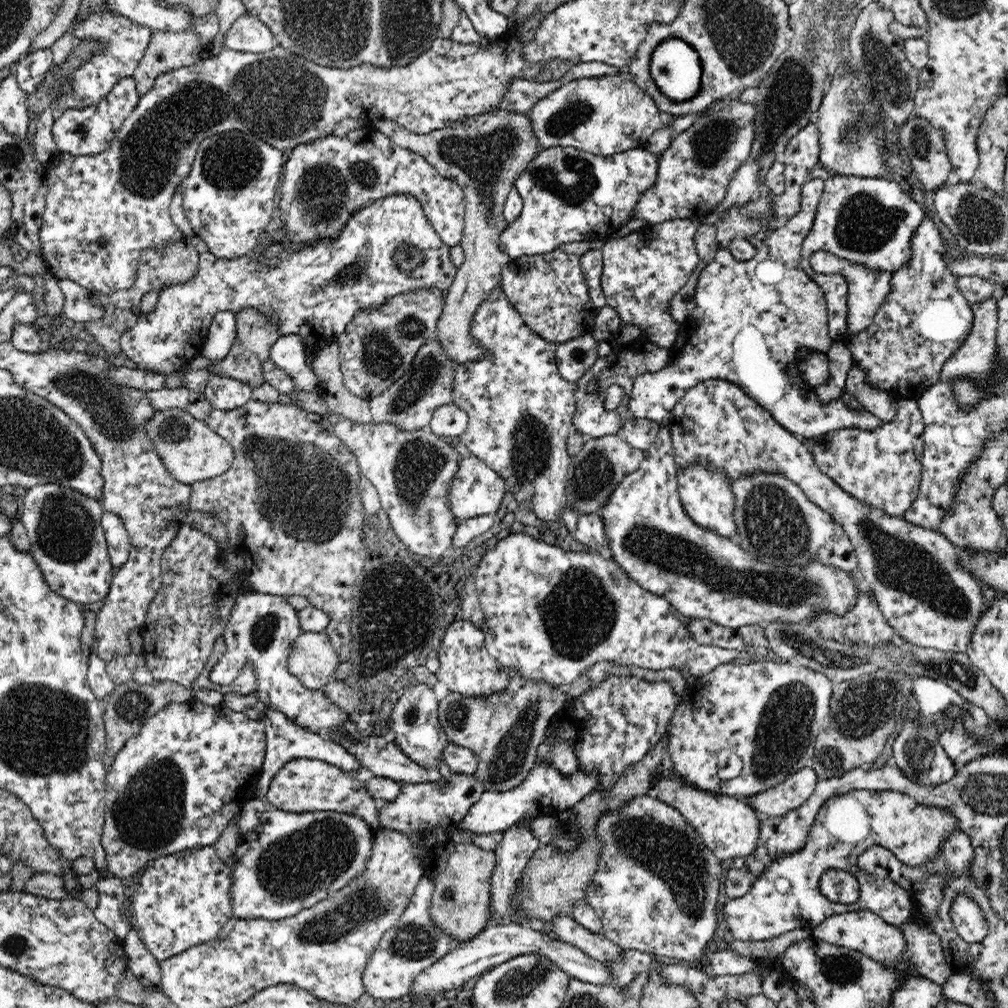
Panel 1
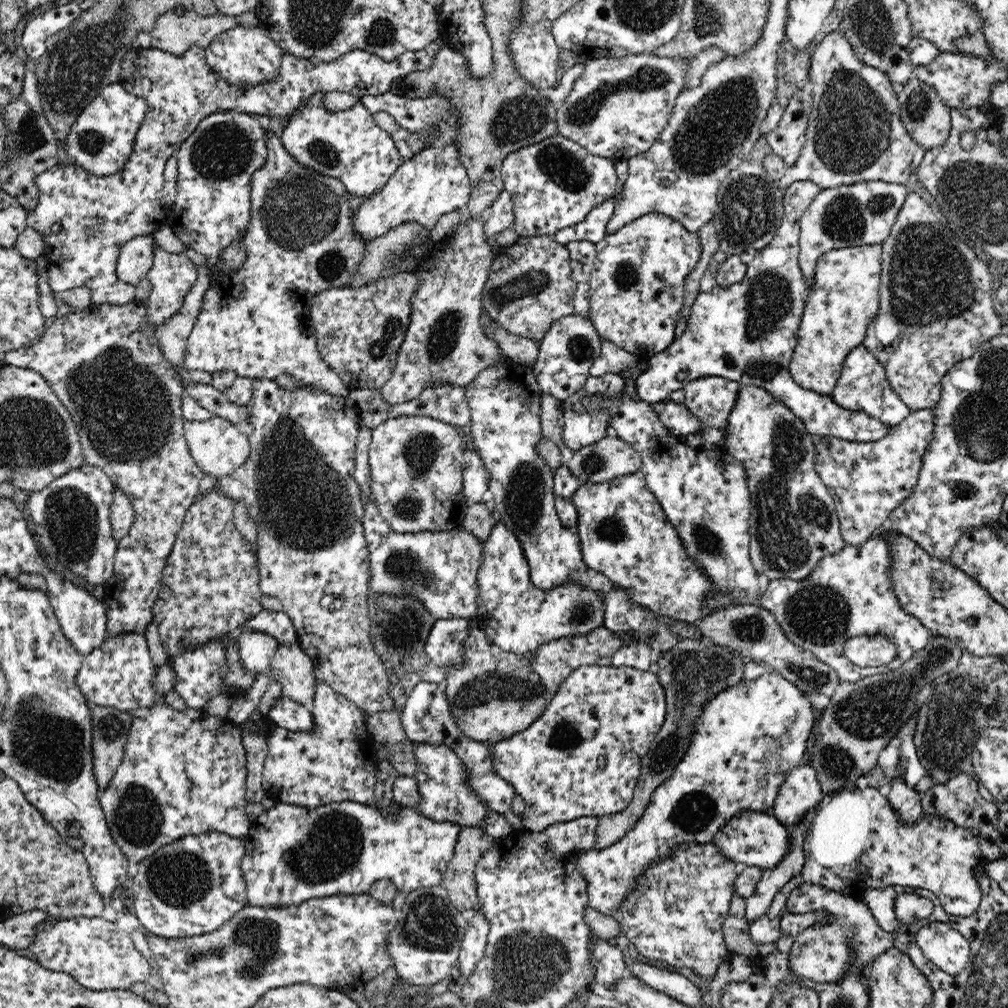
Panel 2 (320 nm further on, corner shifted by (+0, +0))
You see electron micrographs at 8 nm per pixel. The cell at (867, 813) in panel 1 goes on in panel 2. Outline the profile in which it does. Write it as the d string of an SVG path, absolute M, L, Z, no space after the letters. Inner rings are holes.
M855 786L844 787L840 790L836 790L832 793L827 794L823 799L815 806L814 818L812 818L812 823L807 828L806 836L804 836L803 844L803 855L805 856L805 864L801 874L792 878L781 892L774 898L774 901L768 909L768 914L762 916L760 920L752 922L749 924L749 936L752 939L752 943L756 945L767 945L770 943L776 944L777 940L781 937L781 919L787 914L788 911L786 908L786 903L788 901L789 895L796 888L804 886L804 884L812 884L813 886L822 886L823 888L828 888L828 890L836 893L841 893L842 895L849 895L858 901L863 901L863 893L867 890L872 889L882 889L892 886L893 888L902 888L902 887L911 887L916 890L923 890L930 892L937 897L937 902L939 907L943 908L948 914L954 916L973 916L978 910L979 904L983 898L982 887L980 887L980 881L978 881L978 874L980 870L985 870L984 864L986 861L983 858L981 848L978 842L978 839L972 834L968 829L958 827L950 819L944 817L924 817L920 818L917 823L913 825L900 825L896 815L894 815L894 810L890 809L890 803L888 803L887 797L882 796L877 788L866 787L864 790L857 789Z

